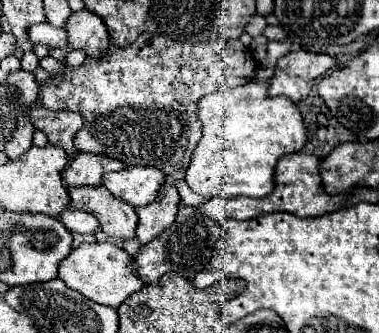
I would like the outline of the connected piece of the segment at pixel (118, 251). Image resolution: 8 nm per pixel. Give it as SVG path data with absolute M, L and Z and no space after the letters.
M109 242L81 244L79 248L71 250L71 254L63 258L59 264L59 278L69 288L81 292L89 300L103 304L103 306L111 306L111 308L117 308L129 294L145 286L145 282L139 278L133 256L129 256L123 248L109 244Z

